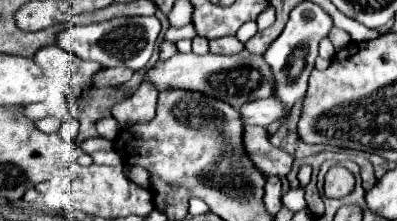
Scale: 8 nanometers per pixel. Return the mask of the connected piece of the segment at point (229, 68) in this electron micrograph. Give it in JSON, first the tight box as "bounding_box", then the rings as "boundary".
{"bounding_box":[142,51,272,109],"boundary":[[[240,51],[236,55],[194,55],[194,53],[176,53],[170,59],[160,59],[144,73],[142,83],[150,83],[158,91],[164,89],[192,89],[204,93],[208,97],[216,97],[226,101],[234,109],[242,103],[272,97],[272,73],[262,57],[250,55],[248,51]]]}

